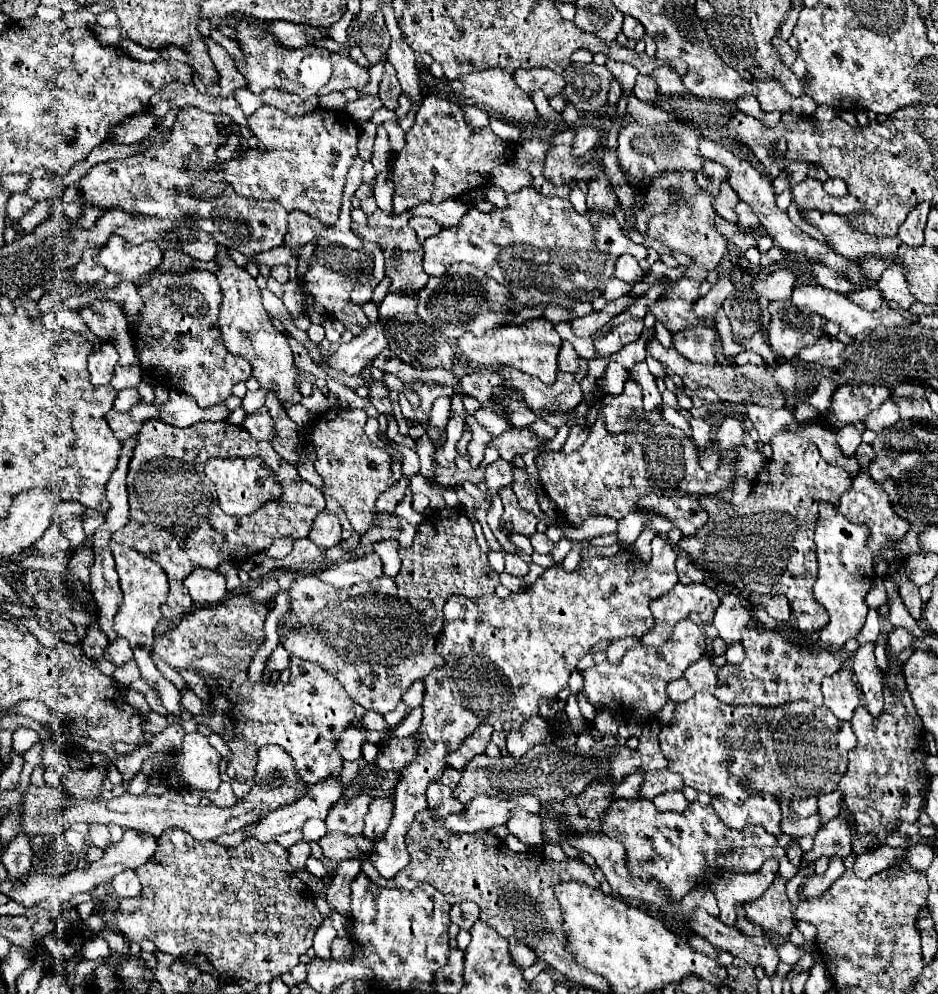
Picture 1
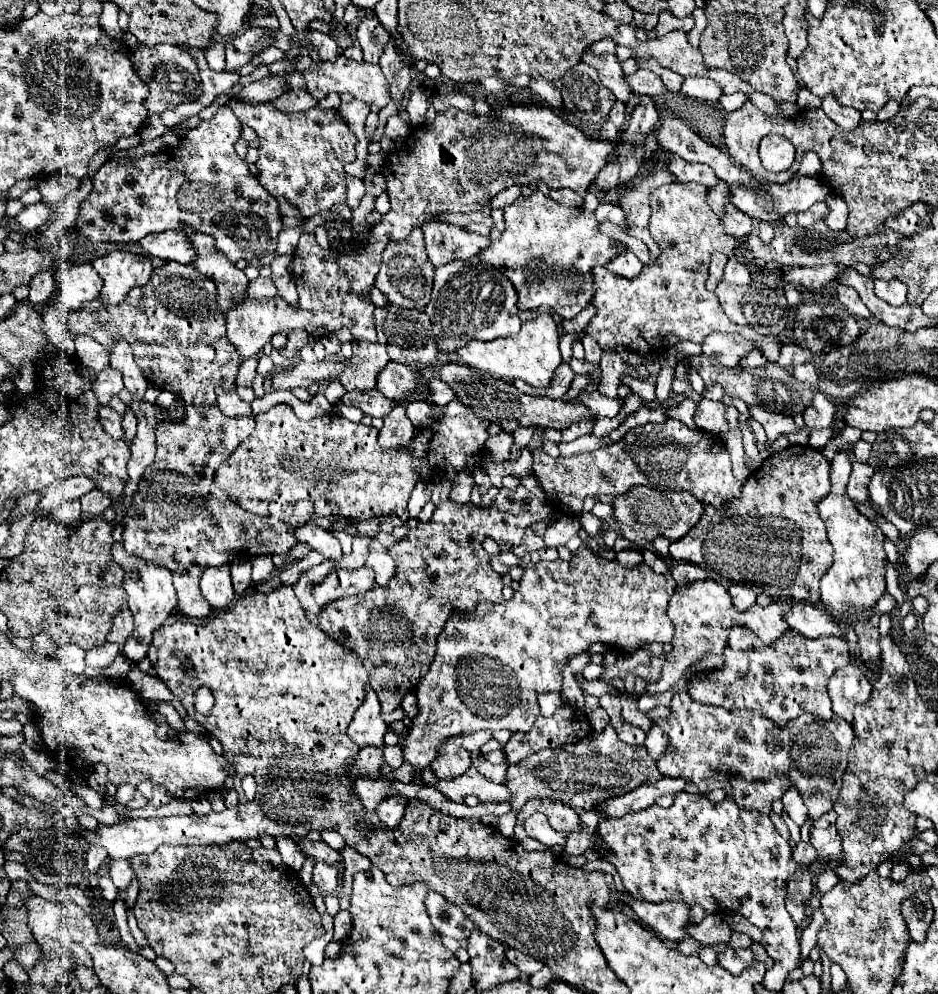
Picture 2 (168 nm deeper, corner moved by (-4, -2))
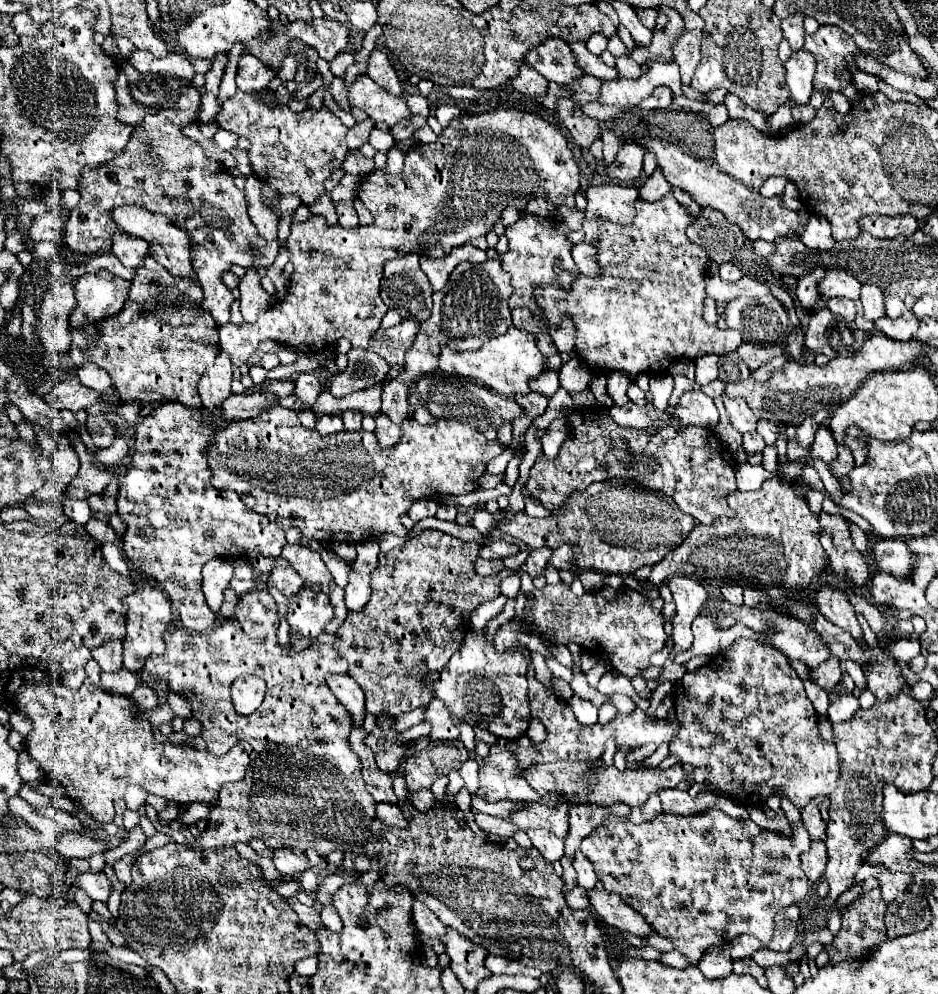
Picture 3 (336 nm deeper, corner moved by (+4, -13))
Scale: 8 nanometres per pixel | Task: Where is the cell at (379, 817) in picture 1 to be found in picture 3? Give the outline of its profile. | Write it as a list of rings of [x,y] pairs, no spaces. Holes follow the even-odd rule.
[[[378,804],[376,816],[386,826],[398,826],[398,828],[406,828],[408,826],[408,820],[404,818],[404,814],[402,814],[402,810],[400,810],[398,804]]]

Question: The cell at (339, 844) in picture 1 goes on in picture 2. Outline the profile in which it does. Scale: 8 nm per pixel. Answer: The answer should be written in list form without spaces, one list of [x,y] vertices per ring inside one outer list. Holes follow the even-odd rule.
[[[302,839],[300,841],[300,849],[306,857],[312,857],[316,861],[324,861],[328,865],[336,865],[338,863],[338,855],[340,851],[332,849],[330,845],[326,845],[324,841],[308,841],[308,839]]]

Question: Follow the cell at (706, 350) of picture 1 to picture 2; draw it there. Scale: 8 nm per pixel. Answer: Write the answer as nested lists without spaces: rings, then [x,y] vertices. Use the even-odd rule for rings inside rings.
[[[712,333],[702,341],[702,353],[720,361],[724,367],[736,367],[740,357],[754,349],[754,343],[740,335]]]

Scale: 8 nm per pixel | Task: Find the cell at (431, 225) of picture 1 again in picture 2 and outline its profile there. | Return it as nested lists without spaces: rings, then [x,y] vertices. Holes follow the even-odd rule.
[[[428,221],[422,225],[428,259],[434,267],[446,265],[454,259],[470,259],[480,249],[488,247],[488,237],[480,237],[464,231],[460,225],[442,221]]]

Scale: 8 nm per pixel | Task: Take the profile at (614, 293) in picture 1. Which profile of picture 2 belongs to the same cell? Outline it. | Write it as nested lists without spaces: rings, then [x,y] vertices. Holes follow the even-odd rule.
[[[672,183],[658,187],[650,203],[650,233],[660,247],[660,263],[644,265],[634,279],[612,275],[600,266],[590,271],[596,281],[592,303],[598,313],[590,319],[586,333],[594,337],[602,349],[626,345],[632,351],[650,353],[662,349],[662,339],[668,333],[692,343],[702,343],[710,333],[736,333],[740,329],[724,315],[718,297],[704,287],[710,257],[714,253],[732,253],[736,245],[736,239],[724,233],[722,219],[708,209],[704,197],[706,187],[702,183]]]

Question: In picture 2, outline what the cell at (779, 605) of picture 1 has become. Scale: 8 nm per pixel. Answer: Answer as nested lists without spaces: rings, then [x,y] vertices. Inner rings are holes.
[[[794,603],[788,613],[784,613],[788,625],[800,631],[804,637],[820,637],[820,635],[842,635],[838,621],[810,603]]]

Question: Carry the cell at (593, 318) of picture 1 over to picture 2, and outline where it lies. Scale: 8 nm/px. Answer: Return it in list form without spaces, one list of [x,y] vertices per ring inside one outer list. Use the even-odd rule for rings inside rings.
[[[566,333],[560,337],[560,351],[562,351],[562,359],[570,361],[572,359],[572,345],[574,341],[580,341],[582,333]]]

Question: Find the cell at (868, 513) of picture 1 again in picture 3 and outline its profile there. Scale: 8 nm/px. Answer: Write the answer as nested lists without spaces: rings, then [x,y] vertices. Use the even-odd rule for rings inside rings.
[[[820,426],[816,432],[816,440],[810,448],[810,454],[814,458],[822,458],[826,464],[830,464],[836,458],[836,440],[828,426]]]

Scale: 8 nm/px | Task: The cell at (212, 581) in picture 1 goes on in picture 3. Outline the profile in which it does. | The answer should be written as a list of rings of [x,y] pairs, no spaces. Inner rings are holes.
[[[210,560],[204,566],[204,580],[202,580],[202,588],[204,588],[204,596],[208,606],[218,612],[224,600],[224,590],[232,578],[232,570],[234,566],[228,560]]]

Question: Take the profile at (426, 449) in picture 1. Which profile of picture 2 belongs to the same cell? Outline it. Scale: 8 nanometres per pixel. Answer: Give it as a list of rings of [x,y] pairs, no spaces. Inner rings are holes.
[[[522,485],[516,489],[502,487],[490,507],[464,503],[456,509],[436,509],[428,523],[418,523],[414,531],[388,547],[398,569],[386,587],[374,587],[364,595],[332,601],[328,609],[320,609],[320,629],[338,645],[352,649],[368,669],[370,687],[378,693],[382,713],[398,709],[404,693],[414,691],[416,681],[428,673],[436,653],[436,637],[442,633],[446,617],[454,610],[470,613],[480,601],[504,601],[502,577],[490,567],[490,557],[482,551],[487,534],[499,528],[501,542],[518,546],[527,527],[554,517],[556,511],[532,497]]]

